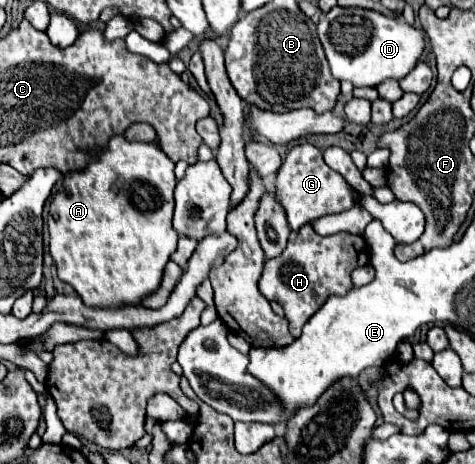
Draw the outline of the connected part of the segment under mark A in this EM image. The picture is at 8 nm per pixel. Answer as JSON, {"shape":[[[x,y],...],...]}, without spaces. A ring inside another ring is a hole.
{"shape":[[[114,135],[106,151],[98,151],[94,157],[96,159],[92,159],[84,169],[64,175],[62,187],[50,203],[50,253],[56,263],[58,277],[72,285],[86,305],[134,305],[158,289],[164,265],[176,251],[178,233],[172,227],[172,193],[176,187],[174,163],[156,143],[130,143],[122,135]]]}

